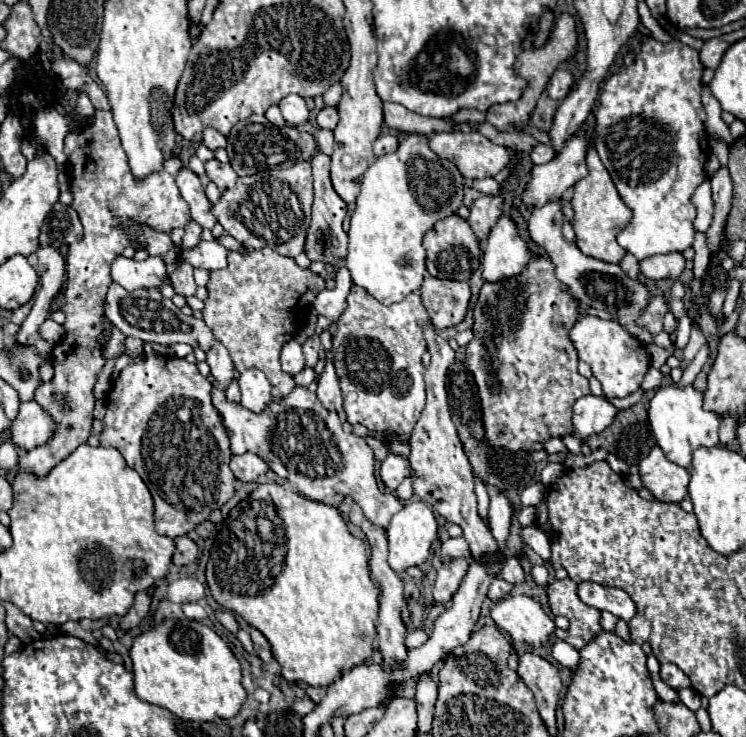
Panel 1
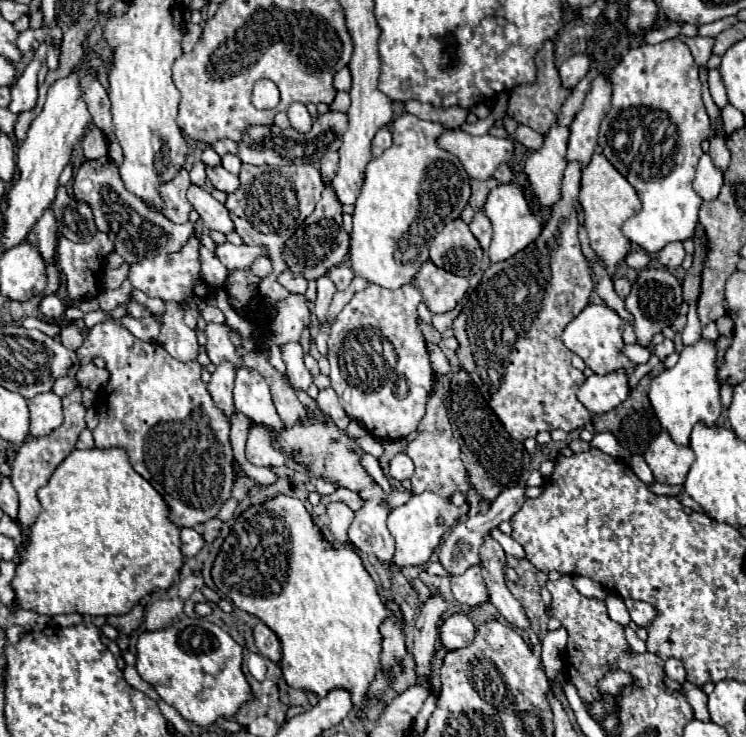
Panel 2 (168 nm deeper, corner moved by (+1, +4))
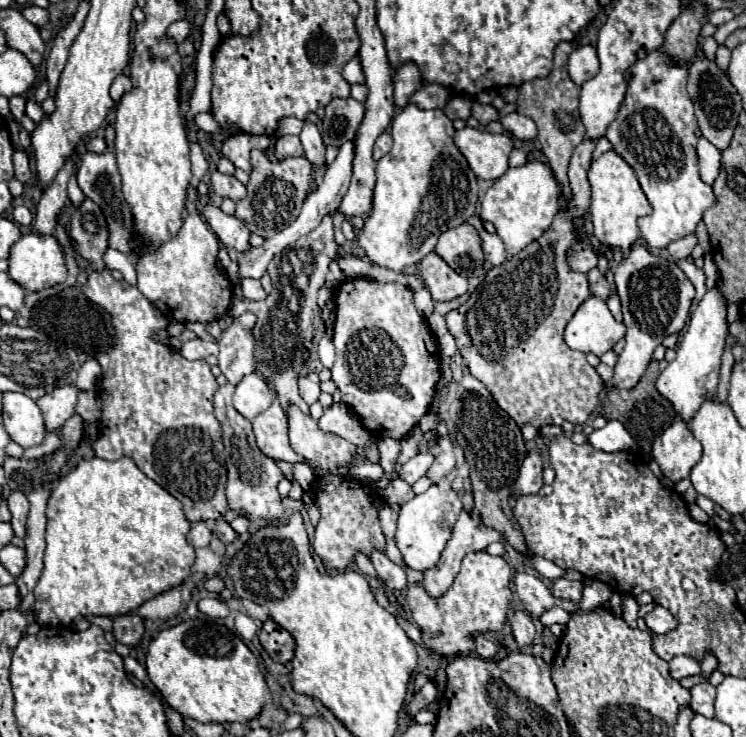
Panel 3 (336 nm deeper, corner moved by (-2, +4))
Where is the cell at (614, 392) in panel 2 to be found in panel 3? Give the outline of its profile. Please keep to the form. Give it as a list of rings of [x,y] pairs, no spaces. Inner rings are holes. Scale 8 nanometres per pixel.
[[[636,243],[616,267],[614,283],[624,313],[626,345],[614,367],[614,377],[606,383],[606,387],[630,389],[644,375],[648,363],[652,361],[652,351],[664,341],[664,337],[682,331],[690,313],[690,303],[694,299],[694,285],[688,281],[676,261],[654,255],[640,243]]]

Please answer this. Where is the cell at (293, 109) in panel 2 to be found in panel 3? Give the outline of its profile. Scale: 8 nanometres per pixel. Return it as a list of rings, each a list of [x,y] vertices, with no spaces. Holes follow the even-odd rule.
[[[306,123],[302,133],[300,133],[300,141],[302,141],[302,147],[304,147],[304,157],[314,165],[314,167],[322,167],[326,165],[326,159],[324,159],[324,153],[326,153],[326,147],[324,147],[324,141],[320,137],[320,131],[314,123]]]

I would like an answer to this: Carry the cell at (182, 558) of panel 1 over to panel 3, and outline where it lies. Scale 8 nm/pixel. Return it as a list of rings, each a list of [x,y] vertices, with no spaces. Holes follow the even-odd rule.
[[[204,521],[192,525],[192,529],[190,529],[190,533],[188,533],[188,543],[190,543],[192,547],[196,547],[196,549],[198,549],[198,547],[206,547],[206,545],[210,543],[210,539],[212,539],[212,531],[206,527]]]

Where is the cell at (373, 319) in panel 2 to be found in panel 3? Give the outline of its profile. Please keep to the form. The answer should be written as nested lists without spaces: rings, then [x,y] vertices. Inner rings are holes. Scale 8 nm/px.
[[[350,279],[338,285],[334,295],[334,345],[336,361],[332,381],[342,391],[344,403],[360,417],[374,437],[402,439],[430,411],[436,383],[440,381],[440,351],[426,319],[416,311],[412,291],[402,283],[378,283]]]

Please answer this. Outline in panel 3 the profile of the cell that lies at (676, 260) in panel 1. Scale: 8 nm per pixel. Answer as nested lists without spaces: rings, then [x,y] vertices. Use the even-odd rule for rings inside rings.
[[[690,233],[690,235],[686,235],[686,237],[682,237],[682,239],[674,241],[674,243],[670,243],[666,249],[668,249],[668,253],[670,253],[674,259],[686,259],[686,257],[690,257],[692,249],[696,247],[696,243],[698,243],[696,235]]]

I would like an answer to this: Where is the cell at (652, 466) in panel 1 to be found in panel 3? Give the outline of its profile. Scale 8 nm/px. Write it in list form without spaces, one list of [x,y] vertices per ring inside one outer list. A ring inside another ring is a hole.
[[[682,419],[674,421],[652,445],[652,457],[660,465],[664,477],[674,483],[688,479],[692,467],[700,461],[700,455],[700,441]]]

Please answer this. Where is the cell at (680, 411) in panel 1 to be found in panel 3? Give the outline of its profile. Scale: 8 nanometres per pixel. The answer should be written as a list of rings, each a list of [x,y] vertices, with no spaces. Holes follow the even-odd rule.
[[[720,279],[716,281],[716,285],[712,289],[706,291],[706,295],[700,299],[700,303],[696,305],[696,309],[692,311],[690,315],[690,323],[686,327],[686,333],[676,349],[676,359],[672,363],[668,363],[668,367],[660,373],[658,381],[656,381],[656,389],[660,391],[662,397],[666,397],[672,405],[674,405],[674,411],[684,419],[684,421],[690,421],[696,411],[700,409],[700,405],[706,401],[706,399],[714,399],[714,391],[716,391],[716,385],[718,385],[718,373],[720,373],[720,359],[722,359],[722,351],[724,351],[724,345],[726,345],[726,337],[728,337],[728,321],[726,321],[726,299],[722,295],[722,289],[720,289]]]

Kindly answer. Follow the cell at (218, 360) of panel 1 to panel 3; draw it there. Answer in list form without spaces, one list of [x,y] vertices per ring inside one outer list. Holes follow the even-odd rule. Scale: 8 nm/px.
[[[230,383],[226,387],[220,387],[214,395],[214,411],[222,425],[224,459],[226,459],[226,469],[228,469],[228,481],[226,481],[228,507],[236,513],[246,515],[248,519],[264,519],[268,523],[274,523],[276,519],[284,515],[282,499],[276,489],[280,479],[284,479],[284,473],[280,471],[274,459],[268,459],[256,447],[252,423],[232,407],[232,395],[234,395],[234,385]]]

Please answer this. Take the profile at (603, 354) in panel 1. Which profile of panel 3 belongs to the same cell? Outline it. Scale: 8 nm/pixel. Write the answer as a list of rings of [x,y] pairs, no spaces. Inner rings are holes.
[[[588,297],[564,329],[564,341],[570,349],[582,353],[602,355],[614,347],[626,333],[622,323],[616,323],[606,303],[596,297]]]

